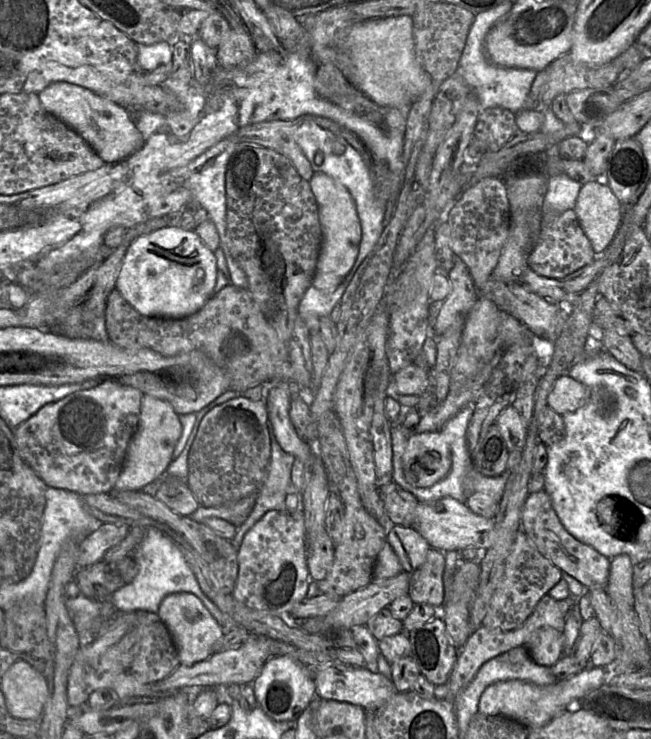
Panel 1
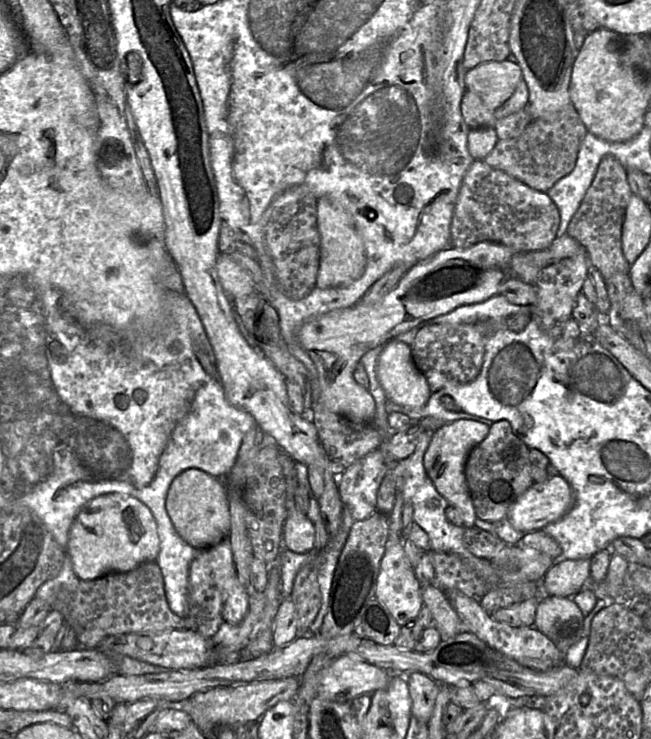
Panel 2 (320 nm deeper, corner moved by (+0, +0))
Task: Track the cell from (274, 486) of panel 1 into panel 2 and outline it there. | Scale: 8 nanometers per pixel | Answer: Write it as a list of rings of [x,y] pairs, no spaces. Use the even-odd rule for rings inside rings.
[[[295,508],[288,510],[283,528],[283,544],[296,553],[308,553],[316,549],[316,532],[312,522]]]

